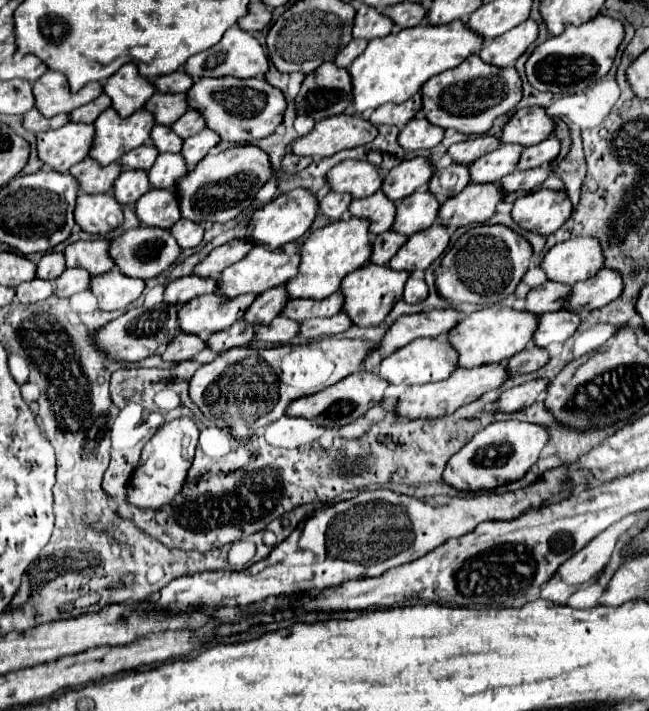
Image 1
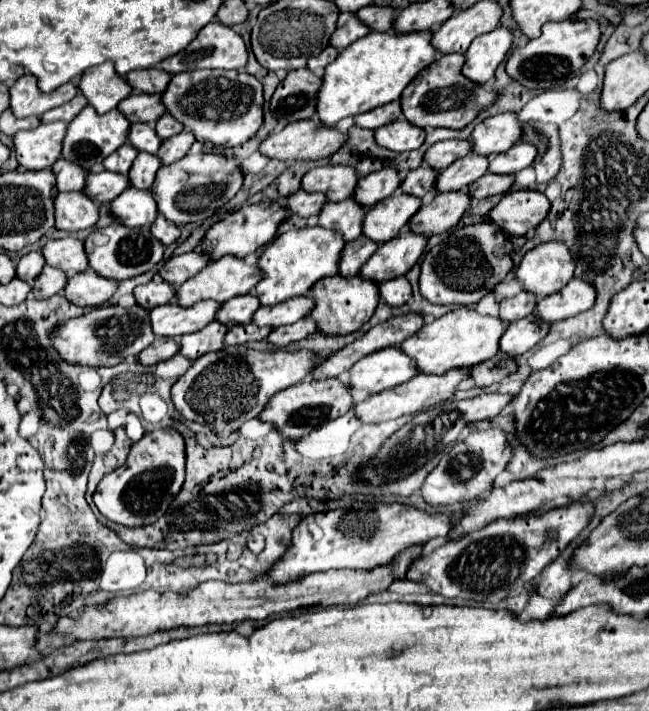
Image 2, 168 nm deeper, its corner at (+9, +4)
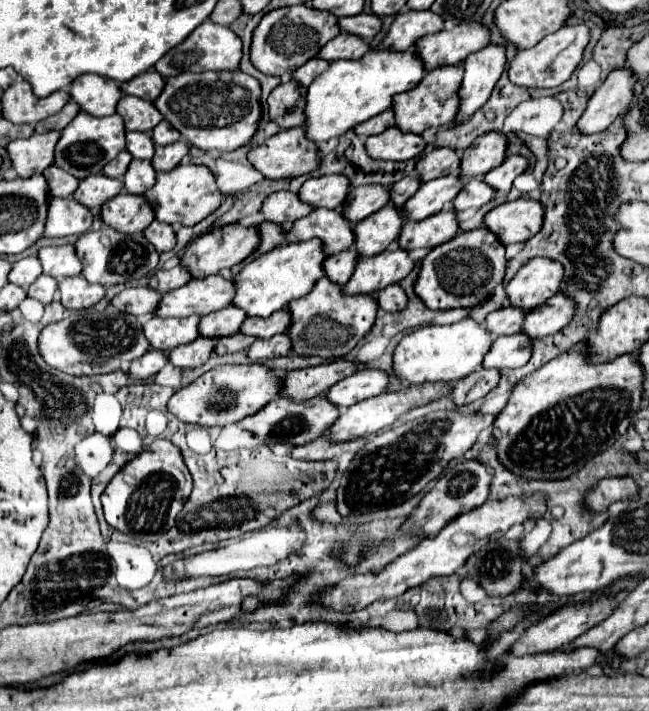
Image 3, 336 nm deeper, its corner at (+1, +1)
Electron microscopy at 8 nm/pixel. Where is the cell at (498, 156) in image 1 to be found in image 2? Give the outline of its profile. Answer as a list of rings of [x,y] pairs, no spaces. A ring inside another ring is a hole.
[[[467,155],[457,159],[453,165],[443,169],[437,179],[437,191],[459,191],[467,189],[473,181],[483,177],[489,167],[489,157],[483,155]],[[449,185],[449,187],[445,187]]]

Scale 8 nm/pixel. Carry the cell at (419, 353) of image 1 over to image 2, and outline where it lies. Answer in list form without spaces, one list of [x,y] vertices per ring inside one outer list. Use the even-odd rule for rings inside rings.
[[[387,347],[363,357],[351,367],[351,389],[367,389],[369,393],[381,393],[395,385],[413,379],[419,373],[415,359],[409,359],[399,347]]]

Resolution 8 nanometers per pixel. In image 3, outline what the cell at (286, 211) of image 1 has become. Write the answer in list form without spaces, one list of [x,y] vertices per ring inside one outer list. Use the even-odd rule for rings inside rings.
[[[225,226],[221,230],[207,232],[207,234],[199,236],[195,242],[189,242],[189,246],[185,248],[185,254],[179,260],[181,260],[181,266],[189,270],[191,278],[205,278],[205,276],[229,270],[231,266],[243,262],[257,246],[259,246],[257,228],[253,228],[253,226],[249,226],[249,228]]]

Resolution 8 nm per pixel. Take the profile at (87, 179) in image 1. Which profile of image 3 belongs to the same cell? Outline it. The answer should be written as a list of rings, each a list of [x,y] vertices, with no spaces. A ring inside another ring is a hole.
[[[49,166],[43,170],[43,176],[49,186],[49,196],[53,198],[67,198],[75,192],[75,186],[79,186],[79,180],[65,170],[59,170],[57,166]]]

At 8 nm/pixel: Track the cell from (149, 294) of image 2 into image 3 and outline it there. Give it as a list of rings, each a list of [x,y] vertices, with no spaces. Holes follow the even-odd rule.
[[[125,288],[111,300],[111,306],[125,314],[145,316],[155,310],[155,302],[159,302],[159,298],[159,292],[151,288]]]

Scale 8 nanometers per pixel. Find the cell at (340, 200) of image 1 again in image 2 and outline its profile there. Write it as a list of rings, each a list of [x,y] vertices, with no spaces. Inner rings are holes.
[[[297,191],[287,199],[287,207],[291,213],[297,213],[301,217],[315,217],[321,213],[323,203],[327,203],[327,197],[323,193],[307,193]]]

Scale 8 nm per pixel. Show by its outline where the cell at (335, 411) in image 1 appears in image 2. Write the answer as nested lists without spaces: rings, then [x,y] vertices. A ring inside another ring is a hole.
[[[329,377],[323,381],[305,379],[305,383],[289,387],[287,391],[279,391],[279,395],[275,395],[275,399],[271,399],[271,403],[267,403],[267,407],[263,409],[263,415],[259,415],[259,419],[275,425],[275,429],[283,437],[299,439],[299,437],[309,435],[315,427],[345,415],[353,405],[355,405],[355,401],[353,401],[351,389],[345,387],[345,383],[341,383],[337,377]]]

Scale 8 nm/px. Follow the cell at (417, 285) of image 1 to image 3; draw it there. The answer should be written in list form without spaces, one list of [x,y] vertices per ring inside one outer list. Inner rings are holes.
[[[393,284],[393,286],[387,286],[387,288],[383,288],[383,290],[377,292],[377,304],[385,312],[403,310],[407,306],[407,296],[403,294],[403,290],[401,290],[399,284]]]

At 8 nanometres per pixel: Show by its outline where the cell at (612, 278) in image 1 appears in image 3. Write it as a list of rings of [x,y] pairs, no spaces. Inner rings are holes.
[[[555,294],[543,306],[539,306],[535,310],[529,310],[525,314],[523,332],[531,340],[555,334],[561,328],[565,328],[567,322],[571,322],[571,314],[575,314],[575,308],[571,306],[571,300],[565,298],[563,294]]]

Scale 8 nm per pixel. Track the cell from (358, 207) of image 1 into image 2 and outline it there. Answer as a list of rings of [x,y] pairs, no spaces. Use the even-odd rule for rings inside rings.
[[[355,199],[345,201],[327,201],[323,205],[323,211],[319,215],[319,225],[339,229],[343,231],[343,237],[347,241],[353,241],[363,235],[363,219],[365,219],[365,207],[361,203],[355,203]]]

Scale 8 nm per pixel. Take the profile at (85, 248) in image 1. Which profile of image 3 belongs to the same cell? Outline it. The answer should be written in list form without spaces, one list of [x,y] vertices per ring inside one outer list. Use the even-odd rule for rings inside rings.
[[[47,246],[37,252],[37,258],[43,266],[43,274],[55,278],[57,282],[67,276],[81,274],[81,262],[75,258],[75,248],[67,246]]]

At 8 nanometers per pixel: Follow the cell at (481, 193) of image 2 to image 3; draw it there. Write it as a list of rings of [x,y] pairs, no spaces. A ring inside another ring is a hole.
[[[473,178],[461,188],[457,198],[453,200],[453,210],[463,212],[467,208],[481,208],[483,204],[493,200],[493,196],[495,196],[495,190],[489,190],[489,186],[483,180]]]

